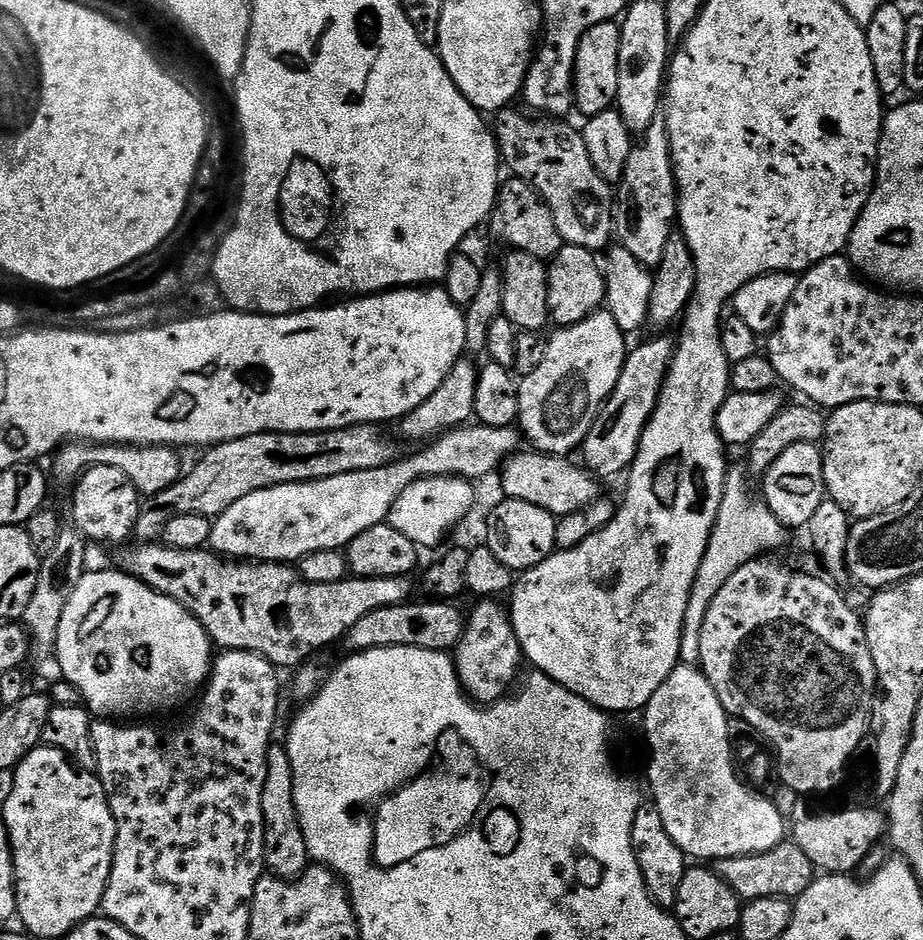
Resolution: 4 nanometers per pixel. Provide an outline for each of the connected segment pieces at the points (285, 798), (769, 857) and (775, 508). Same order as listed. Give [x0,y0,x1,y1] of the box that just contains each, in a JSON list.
[[262,742,310,880],[714,842,814,902],[762,444,826,529]]

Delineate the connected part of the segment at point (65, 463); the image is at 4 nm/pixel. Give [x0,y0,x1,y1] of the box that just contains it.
[55,442,181,497]

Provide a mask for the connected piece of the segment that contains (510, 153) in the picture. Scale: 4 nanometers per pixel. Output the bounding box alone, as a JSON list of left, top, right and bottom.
[494,106,614,253]

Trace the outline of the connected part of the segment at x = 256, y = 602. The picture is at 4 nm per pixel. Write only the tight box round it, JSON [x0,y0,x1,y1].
[118,543,413,670]

